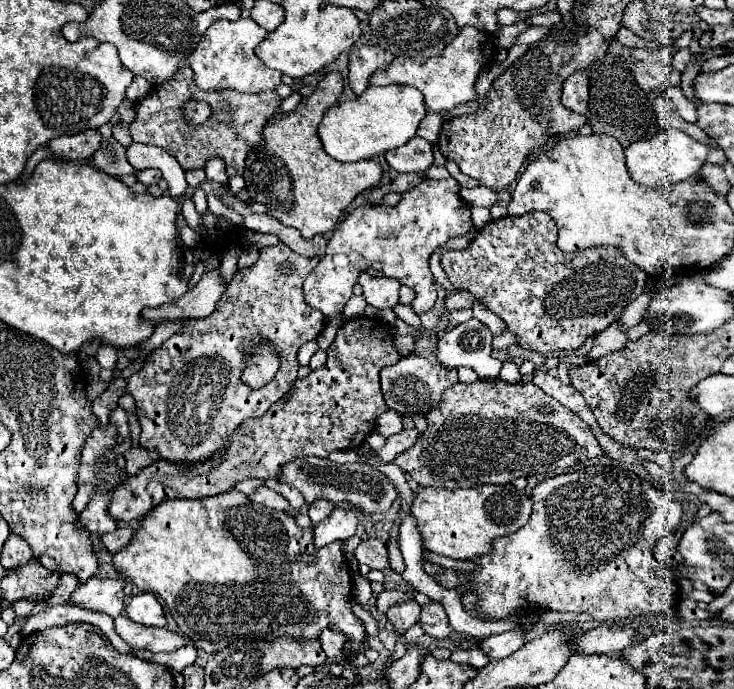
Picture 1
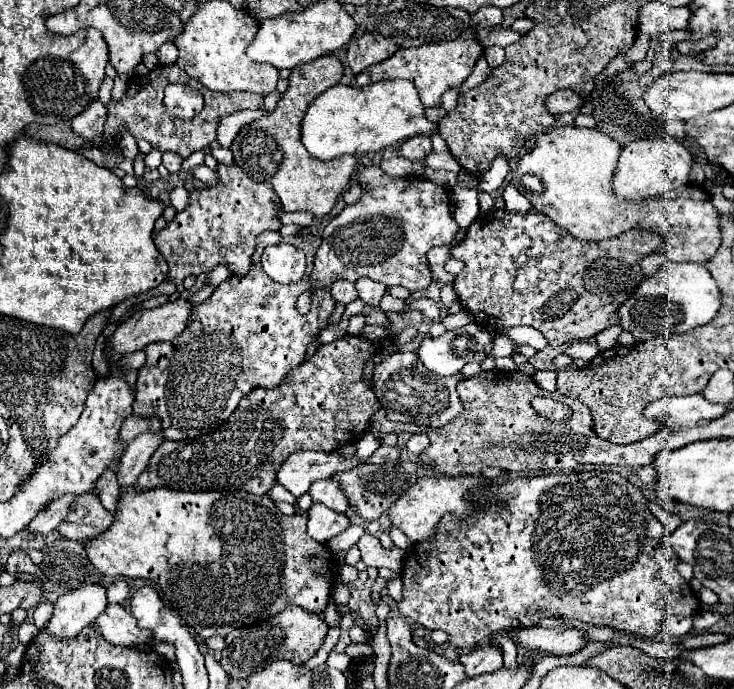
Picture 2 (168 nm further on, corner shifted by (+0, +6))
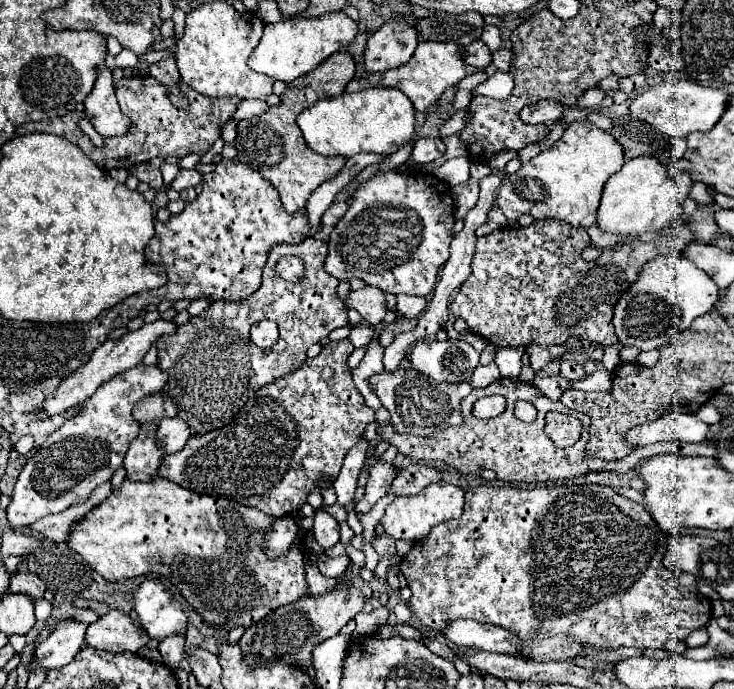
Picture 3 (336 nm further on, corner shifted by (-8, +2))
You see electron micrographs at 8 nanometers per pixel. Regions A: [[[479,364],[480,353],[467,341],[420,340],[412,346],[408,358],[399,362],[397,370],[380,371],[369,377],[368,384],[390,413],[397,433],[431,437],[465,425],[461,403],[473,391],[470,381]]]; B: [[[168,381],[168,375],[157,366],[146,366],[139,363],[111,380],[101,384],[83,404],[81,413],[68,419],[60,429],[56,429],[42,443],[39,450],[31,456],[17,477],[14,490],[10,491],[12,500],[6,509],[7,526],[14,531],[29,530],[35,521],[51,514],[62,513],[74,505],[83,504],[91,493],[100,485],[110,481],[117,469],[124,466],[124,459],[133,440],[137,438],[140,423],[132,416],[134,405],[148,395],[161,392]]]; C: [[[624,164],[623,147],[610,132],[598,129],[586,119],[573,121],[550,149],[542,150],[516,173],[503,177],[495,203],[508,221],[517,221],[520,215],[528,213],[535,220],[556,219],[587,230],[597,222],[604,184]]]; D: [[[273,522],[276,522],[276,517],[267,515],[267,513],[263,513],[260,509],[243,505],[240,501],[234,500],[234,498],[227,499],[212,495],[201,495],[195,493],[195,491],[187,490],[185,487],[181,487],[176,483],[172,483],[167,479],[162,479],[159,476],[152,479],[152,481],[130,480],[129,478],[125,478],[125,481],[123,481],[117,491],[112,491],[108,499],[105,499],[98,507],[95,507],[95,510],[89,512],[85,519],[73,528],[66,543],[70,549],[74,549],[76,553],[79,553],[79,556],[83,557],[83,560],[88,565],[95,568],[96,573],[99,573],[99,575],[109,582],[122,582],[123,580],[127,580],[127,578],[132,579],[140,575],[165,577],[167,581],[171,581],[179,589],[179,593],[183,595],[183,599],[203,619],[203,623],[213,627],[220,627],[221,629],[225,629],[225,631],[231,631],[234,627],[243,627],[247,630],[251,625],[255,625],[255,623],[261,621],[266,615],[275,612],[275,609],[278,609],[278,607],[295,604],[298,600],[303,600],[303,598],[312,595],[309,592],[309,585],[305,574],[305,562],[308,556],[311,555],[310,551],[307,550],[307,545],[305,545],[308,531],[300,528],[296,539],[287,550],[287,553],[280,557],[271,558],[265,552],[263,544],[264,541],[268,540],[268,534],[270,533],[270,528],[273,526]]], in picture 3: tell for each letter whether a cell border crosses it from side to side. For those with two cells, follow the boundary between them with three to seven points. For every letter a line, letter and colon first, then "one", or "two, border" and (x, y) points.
A: two, border (408, 357), (410, 364), (416, 370), (423, 372), (431, 379), (448, 382), (469, 382)
B: one
C: one
D: one

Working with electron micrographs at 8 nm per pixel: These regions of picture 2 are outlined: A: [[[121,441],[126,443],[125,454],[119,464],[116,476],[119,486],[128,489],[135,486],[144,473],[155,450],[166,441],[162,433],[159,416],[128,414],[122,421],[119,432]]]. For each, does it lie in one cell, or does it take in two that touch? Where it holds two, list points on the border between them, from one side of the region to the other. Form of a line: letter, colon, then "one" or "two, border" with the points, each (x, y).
A: two, border (161, 432), (142, 432), (126, 444)

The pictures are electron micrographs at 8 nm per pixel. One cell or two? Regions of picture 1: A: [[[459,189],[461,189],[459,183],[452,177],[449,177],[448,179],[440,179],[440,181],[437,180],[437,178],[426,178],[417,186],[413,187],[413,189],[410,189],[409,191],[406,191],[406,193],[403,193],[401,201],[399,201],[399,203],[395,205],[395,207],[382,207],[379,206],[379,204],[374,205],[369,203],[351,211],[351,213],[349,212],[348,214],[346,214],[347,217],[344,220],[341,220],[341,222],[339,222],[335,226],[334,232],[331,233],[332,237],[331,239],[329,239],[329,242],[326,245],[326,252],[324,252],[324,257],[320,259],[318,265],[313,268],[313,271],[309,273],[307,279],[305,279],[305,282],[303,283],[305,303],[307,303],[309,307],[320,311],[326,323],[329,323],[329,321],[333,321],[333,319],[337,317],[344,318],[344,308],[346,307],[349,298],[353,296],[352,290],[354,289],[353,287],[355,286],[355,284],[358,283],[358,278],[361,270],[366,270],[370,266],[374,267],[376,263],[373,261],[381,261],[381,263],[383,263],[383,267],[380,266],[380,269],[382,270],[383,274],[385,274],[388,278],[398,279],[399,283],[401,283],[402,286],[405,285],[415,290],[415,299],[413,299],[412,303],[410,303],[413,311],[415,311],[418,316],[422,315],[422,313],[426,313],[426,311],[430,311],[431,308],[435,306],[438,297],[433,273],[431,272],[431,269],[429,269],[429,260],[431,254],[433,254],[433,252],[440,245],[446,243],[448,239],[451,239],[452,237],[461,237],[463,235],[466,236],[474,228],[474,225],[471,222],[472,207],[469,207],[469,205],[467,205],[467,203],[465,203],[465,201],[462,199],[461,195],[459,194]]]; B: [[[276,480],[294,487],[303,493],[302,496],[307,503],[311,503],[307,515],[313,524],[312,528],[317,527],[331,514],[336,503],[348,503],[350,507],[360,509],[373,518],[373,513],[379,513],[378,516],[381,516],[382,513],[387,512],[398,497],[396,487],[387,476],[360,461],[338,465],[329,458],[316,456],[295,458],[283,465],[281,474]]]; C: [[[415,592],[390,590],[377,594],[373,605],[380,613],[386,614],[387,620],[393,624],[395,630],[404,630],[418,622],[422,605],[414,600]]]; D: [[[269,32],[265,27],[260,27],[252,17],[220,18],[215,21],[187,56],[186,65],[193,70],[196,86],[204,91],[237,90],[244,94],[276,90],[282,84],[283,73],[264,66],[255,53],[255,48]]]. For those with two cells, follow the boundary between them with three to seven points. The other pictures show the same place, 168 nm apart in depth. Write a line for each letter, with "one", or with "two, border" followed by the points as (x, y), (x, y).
A: one
B: two, border (311, 503), (315, 499), (326, 498), (334, 504)
C: two, border (413, 600), (408, 599), (402, 602), (399, 600), (386, 613)
D: one

